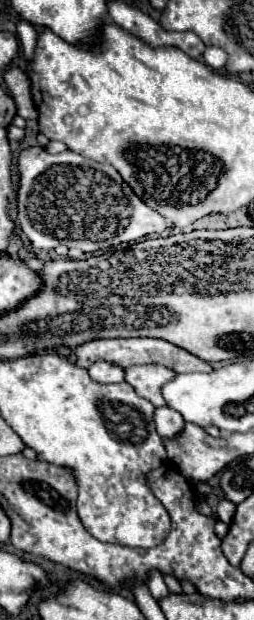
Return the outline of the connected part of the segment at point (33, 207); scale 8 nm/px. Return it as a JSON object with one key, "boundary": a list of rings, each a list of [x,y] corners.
{"boundary":[[[35,146],[19,154],[19,172],[19,226],[39,250],[65,244],[83,252],[97,252],[167,230],[165,218],[143,204],[109,164],[87,160],[71,150],[49,154]]]}

